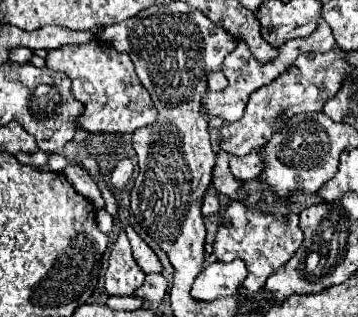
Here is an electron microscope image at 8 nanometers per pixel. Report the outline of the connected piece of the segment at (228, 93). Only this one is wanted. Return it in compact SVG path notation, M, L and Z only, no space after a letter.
M319 19L319 29L315 33L311 33L309 37L305 39L291 39L287 43L283 43L279 47L279 57L275 61L267 61L267 65L259 65L259 61L255 61L255 57L251 57L251 51L247 49L247 45L243 45L243 41L237 43L235 47L235 53L229 53L223 61L223 73L229 81L227 89L219 91L219 93L213 93L213 91L207 91L207 95L203 97L203 105L205 105L205 111L209 115L217 115L217 117L223 117L225 121L233 123L233 121L239 121L243 117L243 111L245 111L245 105L249 101L249 95L253 91L257 91L259 87L263 85L269 85L275 77L283 75L291 65L293 61L303 55L303 53L311 53L311 51L319 51L319 53L325 53L325 51L331 51L335 47L335 39L333 39L333 33L331 33L331 27Z

